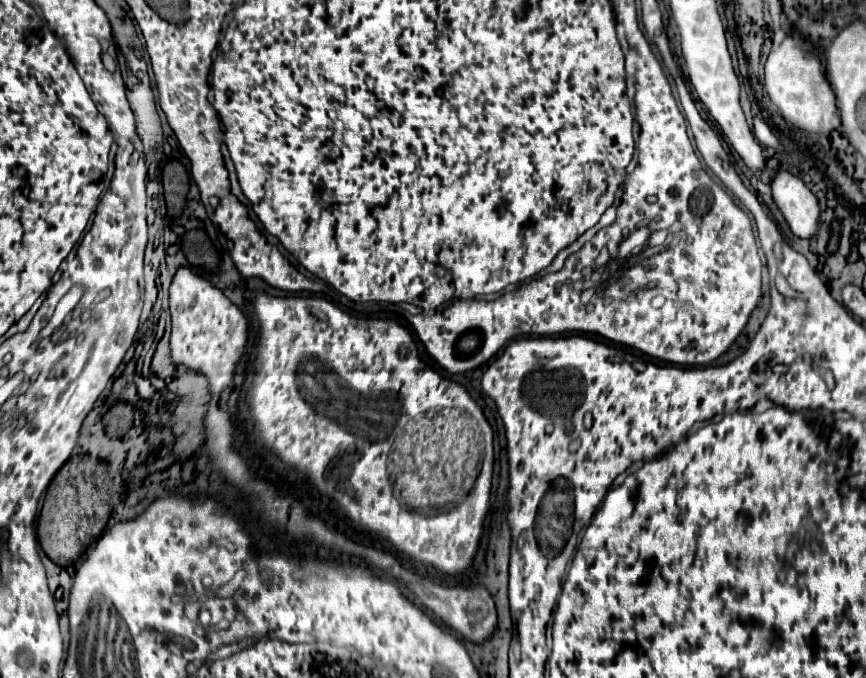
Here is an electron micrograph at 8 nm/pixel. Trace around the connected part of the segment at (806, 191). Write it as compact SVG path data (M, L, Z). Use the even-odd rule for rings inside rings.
M776 172L772 180L772 198L798 238L812 238L818 232L820 206L818 198L806 184L790 172Z

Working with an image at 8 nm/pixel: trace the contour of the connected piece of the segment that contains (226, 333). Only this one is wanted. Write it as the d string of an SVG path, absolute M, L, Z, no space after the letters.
M180 268L176 272L170 286L170 312L172 312L172 338L170 338L172 360L176 364L184 364L190 370L202 372L210 382L212 396L214 396L212 402L216 402L216 392L232 388L236 366L240 358L246 354L246 344L248 344L246 316L208 278L196 274L192 268Z

